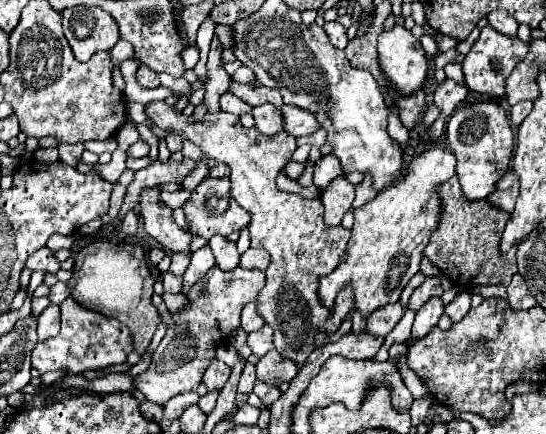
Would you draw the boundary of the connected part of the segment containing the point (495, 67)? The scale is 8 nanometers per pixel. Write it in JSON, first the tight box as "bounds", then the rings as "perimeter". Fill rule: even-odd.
{"bounds":[462,27,528,97],"perimeter":[[[484,27],[478,41],[472,45],[470,53],[464,57],[462,61],[462,69],[464,69],[464,81],[468,85],[470,91],[476,93],[486,93],[492,97],[504,97],[504,81],[510,75],[510,71],[514,69],[514,65],[524,59],[528,53],[528,45],[522,43],[520,39],[510,39],[506,35],[500,35],[498,31],[494,31],[492,27]]]}

